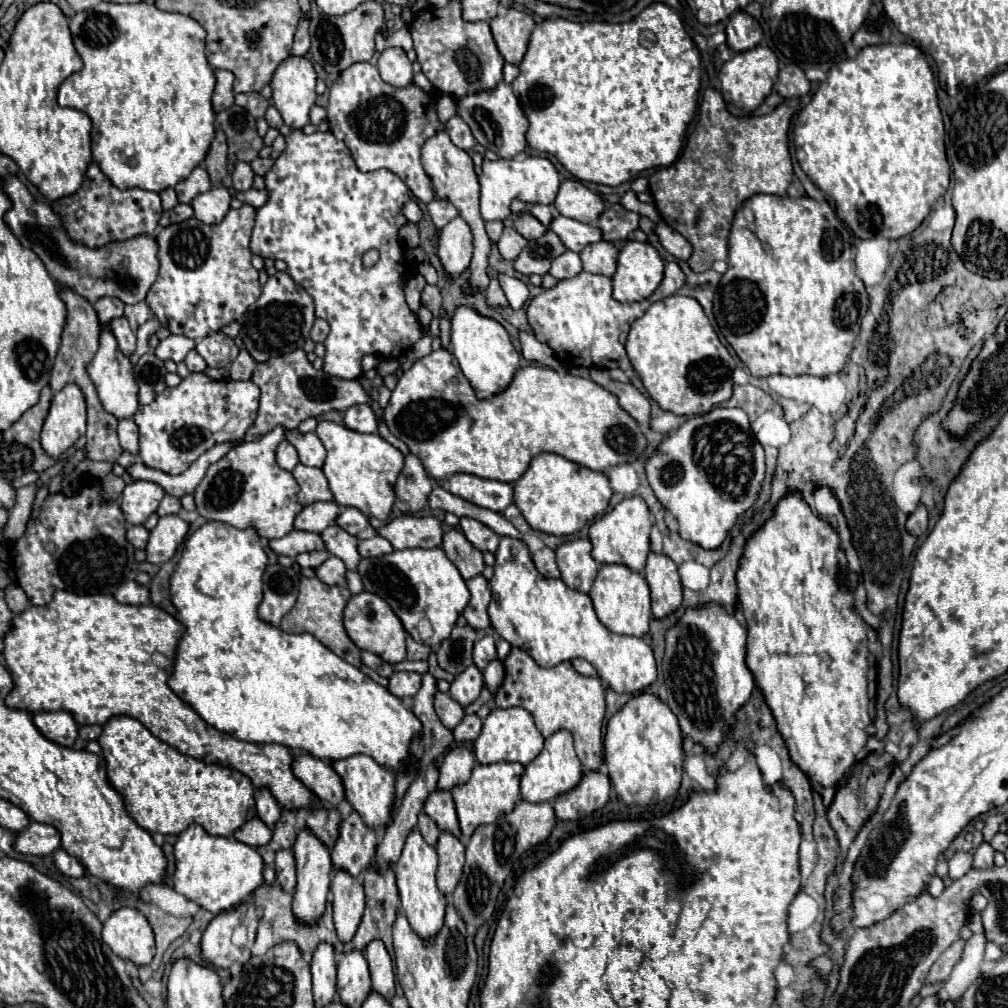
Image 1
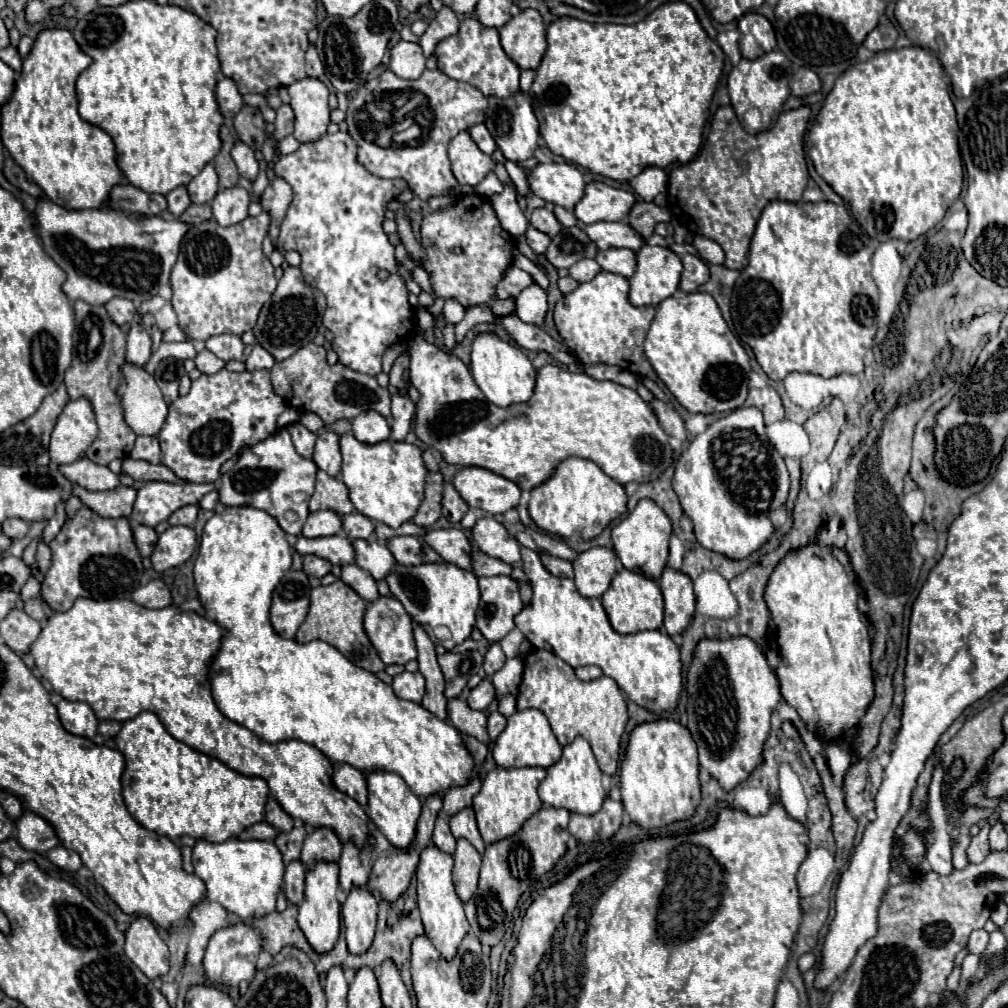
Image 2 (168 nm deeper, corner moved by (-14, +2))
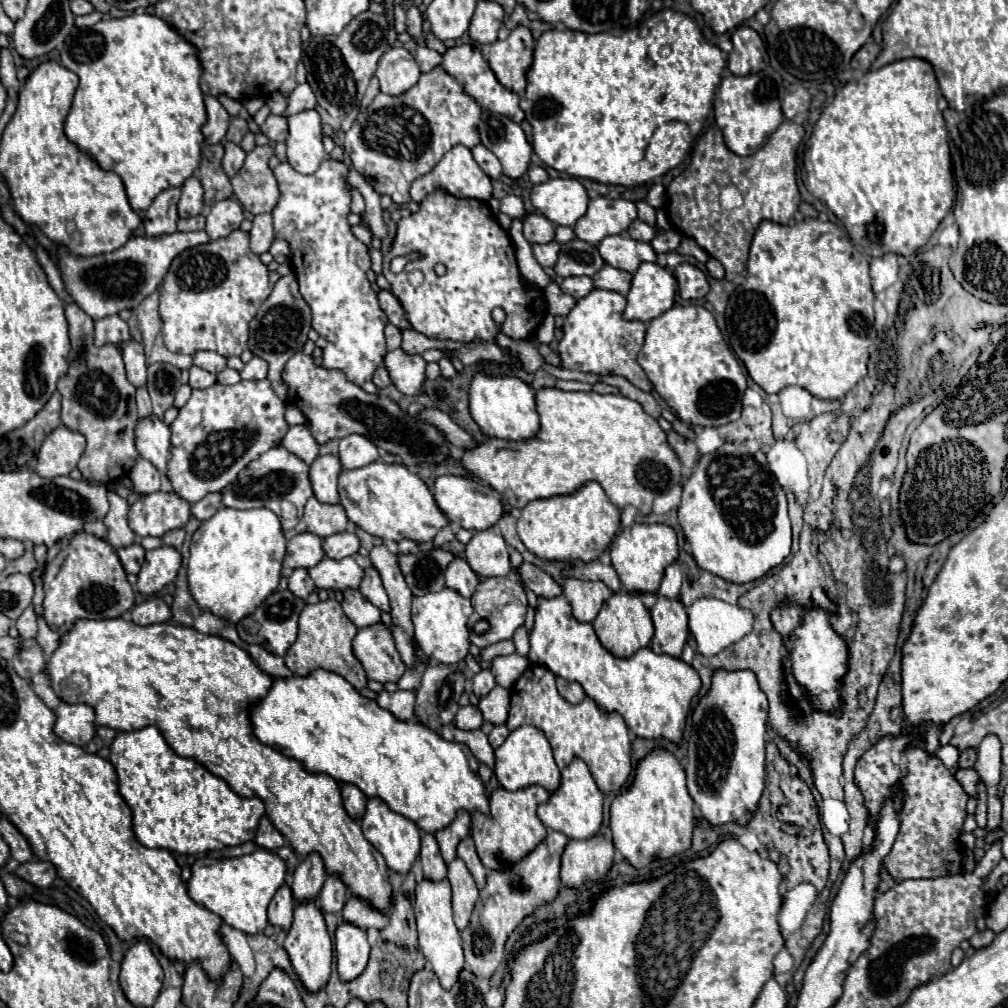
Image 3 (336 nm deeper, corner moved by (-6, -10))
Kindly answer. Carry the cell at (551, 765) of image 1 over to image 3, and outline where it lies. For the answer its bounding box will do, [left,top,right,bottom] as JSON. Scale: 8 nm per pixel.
[538,758,604,840]

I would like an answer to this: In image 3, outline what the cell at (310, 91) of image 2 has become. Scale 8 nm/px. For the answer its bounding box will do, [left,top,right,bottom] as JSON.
[286,110,326,174]

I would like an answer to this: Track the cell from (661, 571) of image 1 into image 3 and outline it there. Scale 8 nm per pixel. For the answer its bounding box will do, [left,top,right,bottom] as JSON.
[650,596,688,658]

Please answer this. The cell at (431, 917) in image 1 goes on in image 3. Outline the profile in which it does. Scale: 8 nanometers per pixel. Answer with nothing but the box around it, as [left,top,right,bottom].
[414,880,464,990]

